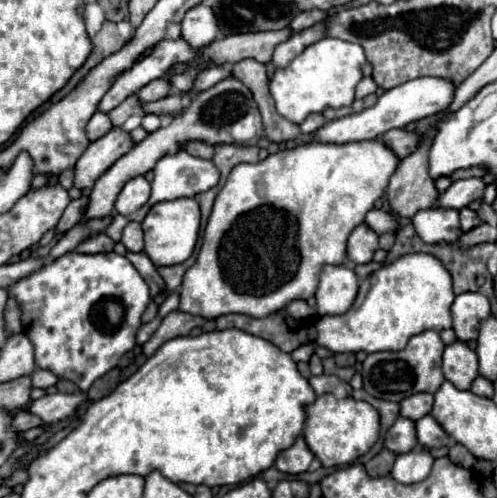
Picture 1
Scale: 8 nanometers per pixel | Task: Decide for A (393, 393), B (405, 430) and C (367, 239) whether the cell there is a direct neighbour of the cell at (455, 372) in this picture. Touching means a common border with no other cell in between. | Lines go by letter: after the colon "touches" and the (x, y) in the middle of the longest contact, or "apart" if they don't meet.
A: touches (441, 363)
B: apart
C: apart

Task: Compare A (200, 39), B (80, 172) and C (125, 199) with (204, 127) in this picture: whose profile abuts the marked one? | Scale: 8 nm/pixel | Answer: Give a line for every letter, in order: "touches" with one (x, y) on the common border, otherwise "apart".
A: apart
B: touches (110, 167)
C: touches (121, 189)

